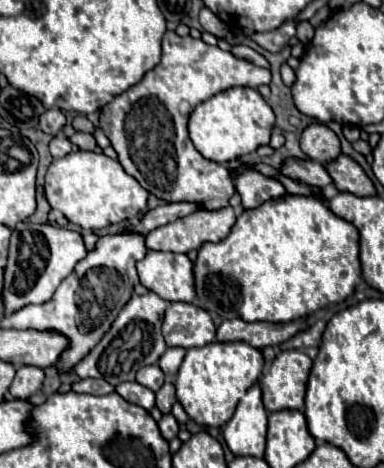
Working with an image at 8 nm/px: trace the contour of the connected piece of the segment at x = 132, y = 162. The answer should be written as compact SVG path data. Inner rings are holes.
M165 32L163 36L163 56L161 62L149 70L143 80L123 94L119 94L113 102L101 108L101 128L105 136L111 140L111 146L117 152L117 160L123 170L133 176L147 192L157 196L163 202L199 202L199 210L221 210L229 206L229 198L235 194L235 184L231 180L231 172L227 166L211 162L203 158L187 132L189 114L205 100L215 96L217 92L229 90L233 86L249 86L257 88L261 84L271 82L271 72L267 68L259 68L249 60L237 58L231 52L221 50L219 46L209 46L203 40L195 40L191 36L177 36L175 32Z

